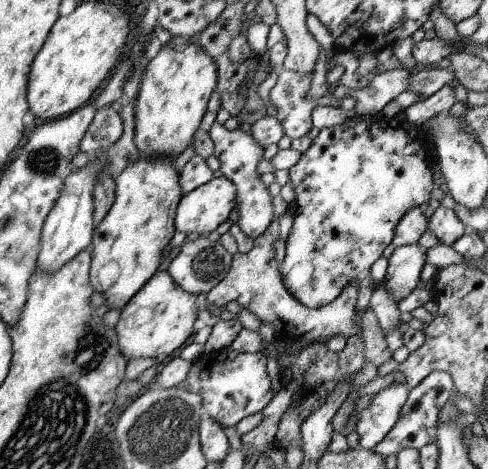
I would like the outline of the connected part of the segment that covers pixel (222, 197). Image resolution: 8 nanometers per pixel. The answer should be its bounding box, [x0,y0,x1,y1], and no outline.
[174,176,236,236]

